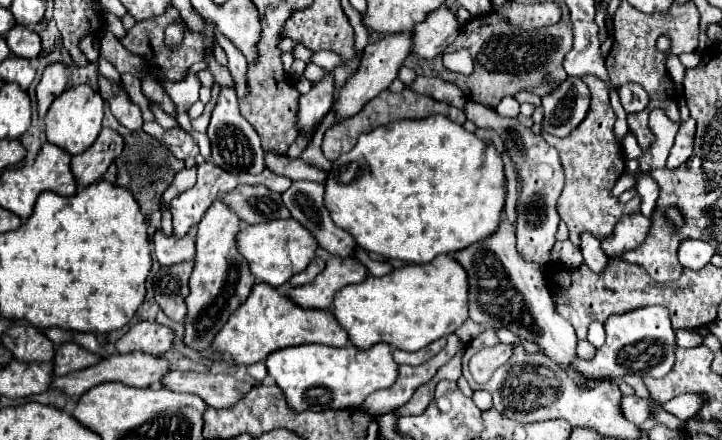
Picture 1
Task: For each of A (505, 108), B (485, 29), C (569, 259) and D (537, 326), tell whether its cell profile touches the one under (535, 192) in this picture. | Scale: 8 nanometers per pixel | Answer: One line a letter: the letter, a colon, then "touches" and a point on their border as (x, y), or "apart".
A: touches (503, 116)
B: touches (481, 104)
C: touches (551, 250)
D: touches (519, 252)

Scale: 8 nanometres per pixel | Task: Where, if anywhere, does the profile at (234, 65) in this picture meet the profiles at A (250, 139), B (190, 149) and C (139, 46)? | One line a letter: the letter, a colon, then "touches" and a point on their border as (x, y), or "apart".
A: touches (236, 94)
B: apart
C: touches (214, 34)

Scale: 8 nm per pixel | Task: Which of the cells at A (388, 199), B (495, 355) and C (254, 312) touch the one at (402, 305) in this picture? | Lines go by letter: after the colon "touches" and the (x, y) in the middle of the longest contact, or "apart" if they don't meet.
A: touches (428, 261)
B: apart
C: touches (340, 326)

